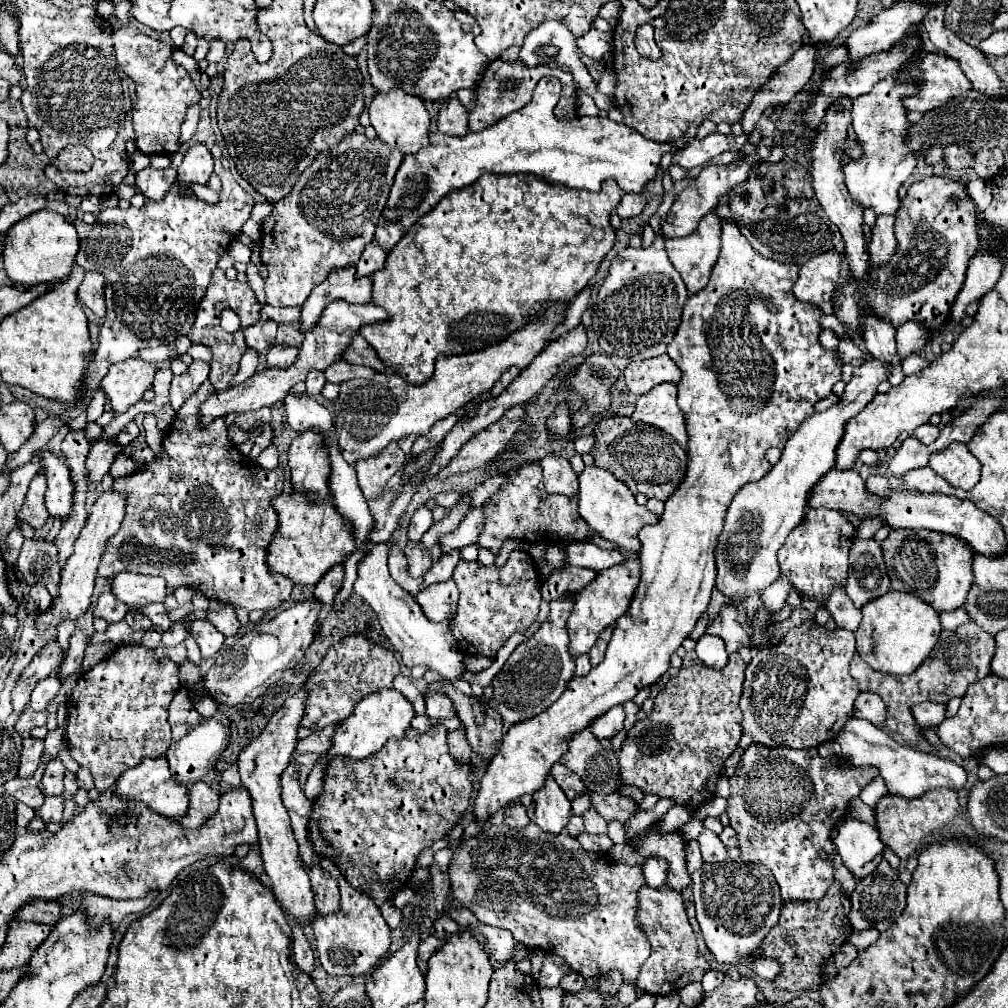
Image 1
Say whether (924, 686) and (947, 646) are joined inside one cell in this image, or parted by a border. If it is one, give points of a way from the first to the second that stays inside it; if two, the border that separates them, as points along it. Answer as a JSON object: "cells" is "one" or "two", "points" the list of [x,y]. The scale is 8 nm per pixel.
{"cells":"one","points":[[936,668]]}

